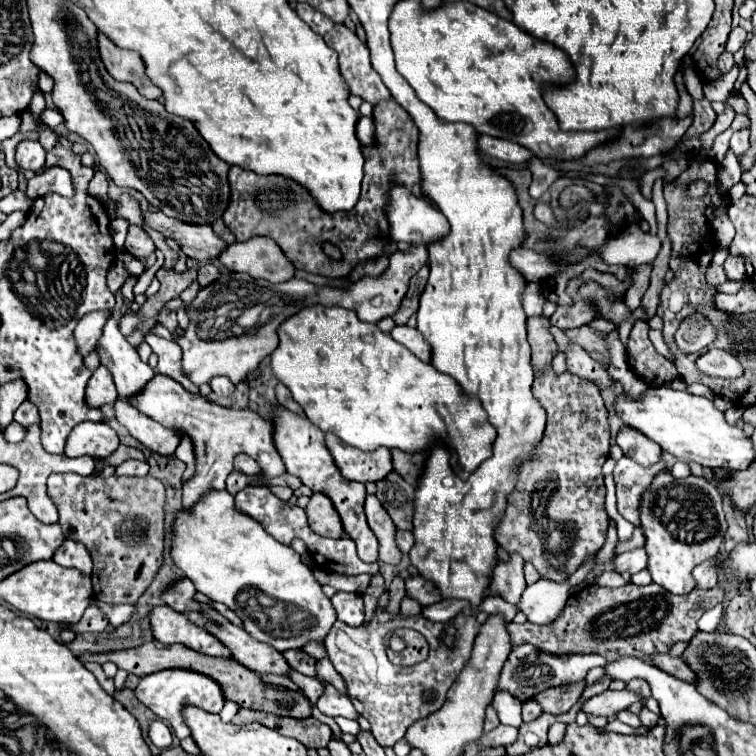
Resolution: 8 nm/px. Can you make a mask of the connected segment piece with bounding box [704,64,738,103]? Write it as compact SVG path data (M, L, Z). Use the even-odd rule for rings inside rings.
M736 64L728 74L724 74L724 78L718 80L716 84L706 84L706 86L704 86L704 96L706 96L710 102L720 101L725 103L730 91L734 87L736 74L738 74L738 64Z

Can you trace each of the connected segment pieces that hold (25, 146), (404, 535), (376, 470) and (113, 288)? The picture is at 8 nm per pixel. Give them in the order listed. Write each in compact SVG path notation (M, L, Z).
M22 140L16 148L16 164L22 170L38 172L46 164L46 150L36 140Z
M396 530L396 544L400 546L402 552L408 552L414 544L414 536L410 530Z
M326 434L326 448L330 450L340 474L348 480L376 482L392 470L390 450L384 446L380 446L380 450L364 452L340 442L334 434Z
M116 260L112 264L112 270L108 270L108 288L110 288L110 292L118 292L122 288L122 284L126 282L126 278L128 278L128 272L126 272L122 260Z

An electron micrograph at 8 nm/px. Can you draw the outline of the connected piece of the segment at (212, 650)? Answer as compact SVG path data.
M156 606L150 614L150 630L152 636L162 644L184 644L200 654L208 656L230 656L230 650L216 640L206 630L200 630L192 622L188 622L180 612L168 608L168 606Z

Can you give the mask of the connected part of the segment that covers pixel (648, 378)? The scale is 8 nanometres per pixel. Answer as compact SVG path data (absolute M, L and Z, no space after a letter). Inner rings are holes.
M636 320L628 338L628 364L636 376L648 386L668 386L678 378L678 372L670 360L660 356L648 338L648 322Z

